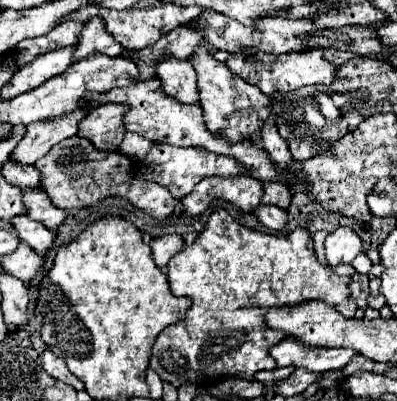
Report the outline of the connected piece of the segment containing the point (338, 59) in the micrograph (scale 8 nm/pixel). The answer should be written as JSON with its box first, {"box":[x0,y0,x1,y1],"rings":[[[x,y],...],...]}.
{"box":[324,47,358,65],"rings":[[[326,47],[324,49],[324,57],[328,57],[328,61],[332,61],[334,65],[344,65],[344,63],[348,63],[352,57],[358,57],[356,53],[352,53],[352,51],[342,51],[342,49],[334,49],[334,47]]]}

